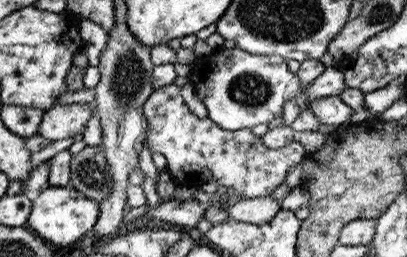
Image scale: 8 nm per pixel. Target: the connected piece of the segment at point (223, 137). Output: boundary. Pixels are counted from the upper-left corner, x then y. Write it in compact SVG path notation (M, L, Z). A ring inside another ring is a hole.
M171 84L154 90L143 103L143 116L150 125L148 136L148 149L153 153L162 154L165 159L164 170L171 175L177 186L199 187L207 180L216 181L228 188L228 191L236 191L240 195L239 200L254 199L260 196L269 196L278 185L284 182L284 177L295 163L303 161L306 152L302 145L292 140L288 145L280 149L268 149L261 144L261 139L250 132L250 128L236 131L226 131L218 127L211 119L199 119L186 107L180 96L180 87Z

